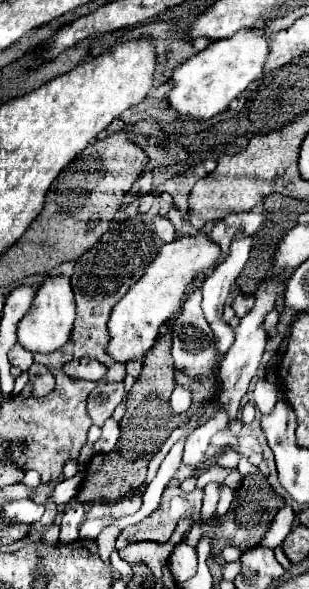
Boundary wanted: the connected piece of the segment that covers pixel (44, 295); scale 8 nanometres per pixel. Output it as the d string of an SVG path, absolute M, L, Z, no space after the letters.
M49 276L39 288L39 292L35 294L29 312L17 324L17 342L27 352L33 352L33 354L55 352L69 340L73 322L75 322L75 300L73 300L73 290L69 280L65 276Z

